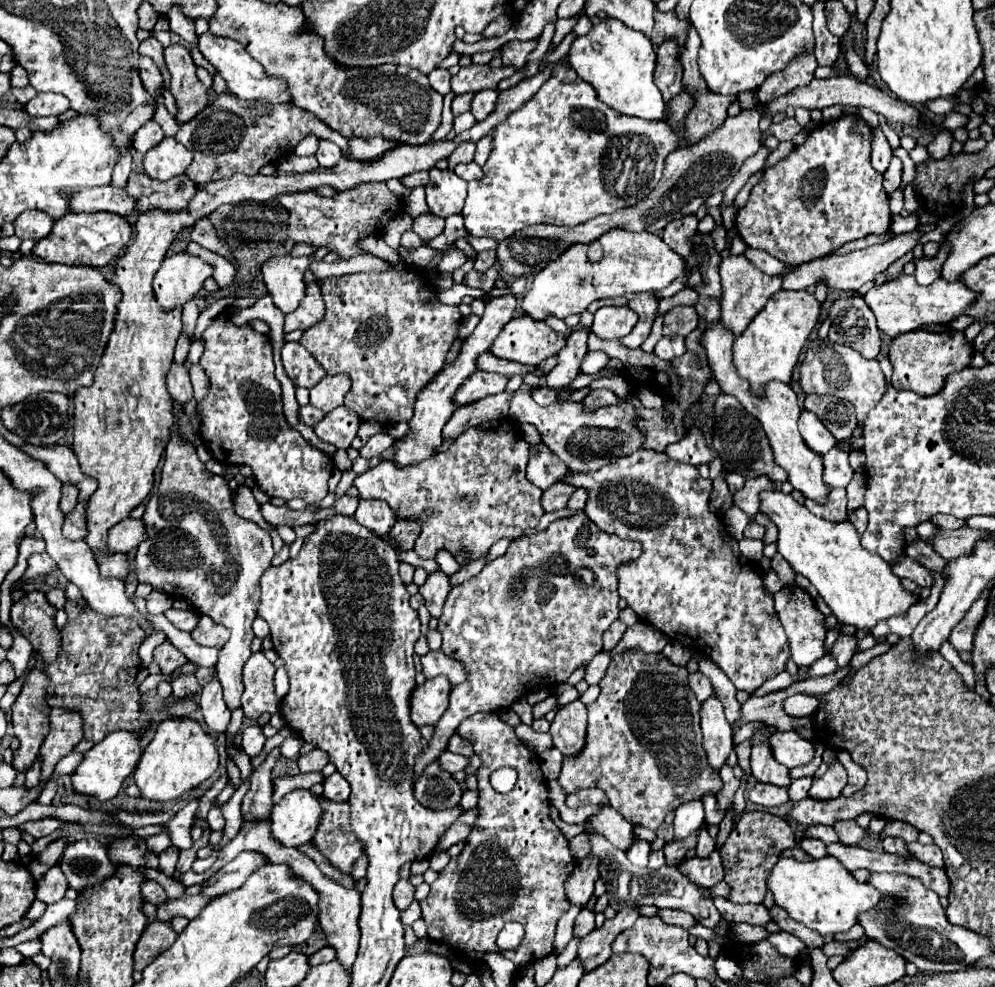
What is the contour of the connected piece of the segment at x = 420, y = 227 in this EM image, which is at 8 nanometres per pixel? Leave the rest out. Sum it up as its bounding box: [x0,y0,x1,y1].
[412,213,444,241]

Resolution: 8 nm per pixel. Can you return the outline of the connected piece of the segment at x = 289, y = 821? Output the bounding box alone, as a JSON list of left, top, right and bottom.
[270,789,320,847]

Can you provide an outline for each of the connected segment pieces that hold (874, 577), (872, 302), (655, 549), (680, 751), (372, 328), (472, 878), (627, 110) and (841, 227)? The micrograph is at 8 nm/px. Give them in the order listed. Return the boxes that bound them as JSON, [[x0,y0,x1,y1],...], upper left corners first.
[[760,487,918,629],[864,275,976,337],[562,449,790,693],[560,647,722,831],[300,261,462,423],[422,713,576,969],[568,19,664,119],[736,115,890,265]]

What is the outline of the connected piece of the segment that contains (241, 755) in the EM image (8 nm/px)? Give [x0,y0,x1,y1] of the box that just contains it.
[228,749,252,781]

